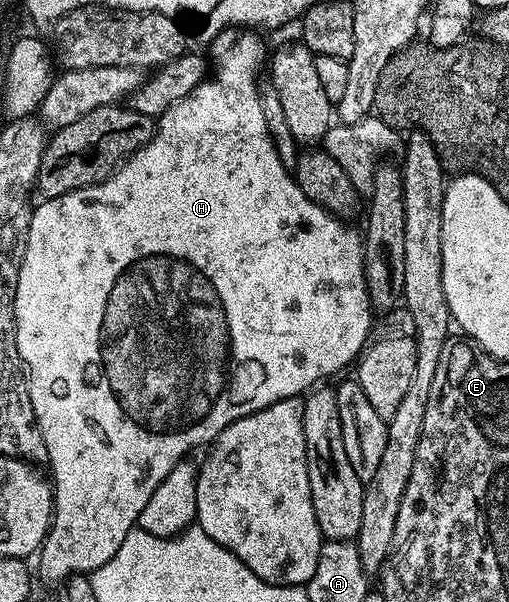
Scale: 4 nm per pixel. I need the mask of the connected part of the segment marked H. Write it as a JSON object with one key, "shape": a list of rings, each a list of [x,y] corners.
{"shape":[[[227,28],[218,38],[214,38],[210,45],[210,72],[207,78],[200,83],[189,96],[174,102],[170,110],[166,110],[156,120],[156,132],[146,142],[144,148],[139,148],[133,155],[129,156],[115,172],[111,172],[105,180],[98,182],[94,186],[79,188],[73,192],[62,194],[53,200],[41,199],[40,205],[30,212],[30,238],[26,242],[26,258],[22,262],[22,270],[18,274],[18,290],[16,291],[16,341],[18,342],[18,354],[26,369],[28,377],[28,393],[30,402],[34,406],[34,414],[38,426],[42,430],[42,438],[46,442],[46,454],[48,455],[47,467],[52,468],[50,472],[50,483],[54,489],[54,515],[52,526],[48,529],[47,536],[44,537],[43,544],[38,549],[40,556],[40,576],[48,584],[63,585],[64,581],[71,576],[81,574],[91,574],[98,566],[106,566],[114,554],[120,552],[123,540],[129,530],[136,527],[138,514],[146,507],[146,502],[150,502],[150,494],[158,490],[158,482],[174,470],[174,466],[179,460],[185,459],[195,448],[203,449],[211,445],[216,435],[226,426],[230,426],[238,418],[254,414],[266,406],[270,406],[279,400],[285,400],[291,396],[300,396],[307,393],[313,386],[319,385],[327,376],[332,376],[335,372],[340,372],[348,363],[351,365],[363,353],[369,343],[368,331],[372,328],[372,316],[374,309],[368,297],[368,287],[364,277],[364,241],[361,233],[352,228],[344,229],[345,221],[341,217],[331,213],[327,208],[318,206],[296,184],[295,175],[286,166],[282,166],[282,158],[278,158],[278,150],[274,150],[274,142],[266,130],[266,118],[262,118],[262,102],[260,101],[260,88],[256,84],[256,75],[260,72],[260,67],[265,67],[266,52],[264,56],[264,44],[260,41],[261,33],[256,30],[245,30],[243,28]]]}

